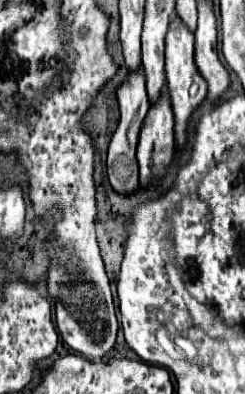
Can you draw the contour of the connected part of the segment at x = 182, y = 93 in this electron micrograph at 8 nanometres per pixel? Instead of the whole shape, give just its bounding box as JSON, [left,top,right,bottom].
[166,16,208,144]

